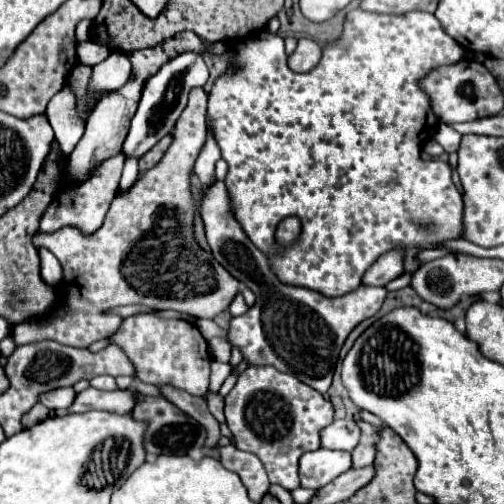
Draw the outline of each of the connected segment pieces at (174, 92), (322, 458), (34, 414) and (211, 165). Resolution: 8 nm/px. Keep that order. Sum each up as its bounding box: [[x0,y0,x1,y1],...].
[[123,51,209,157],[299,449,351,489],[21,403,53,427],[195,127,221,189]]

